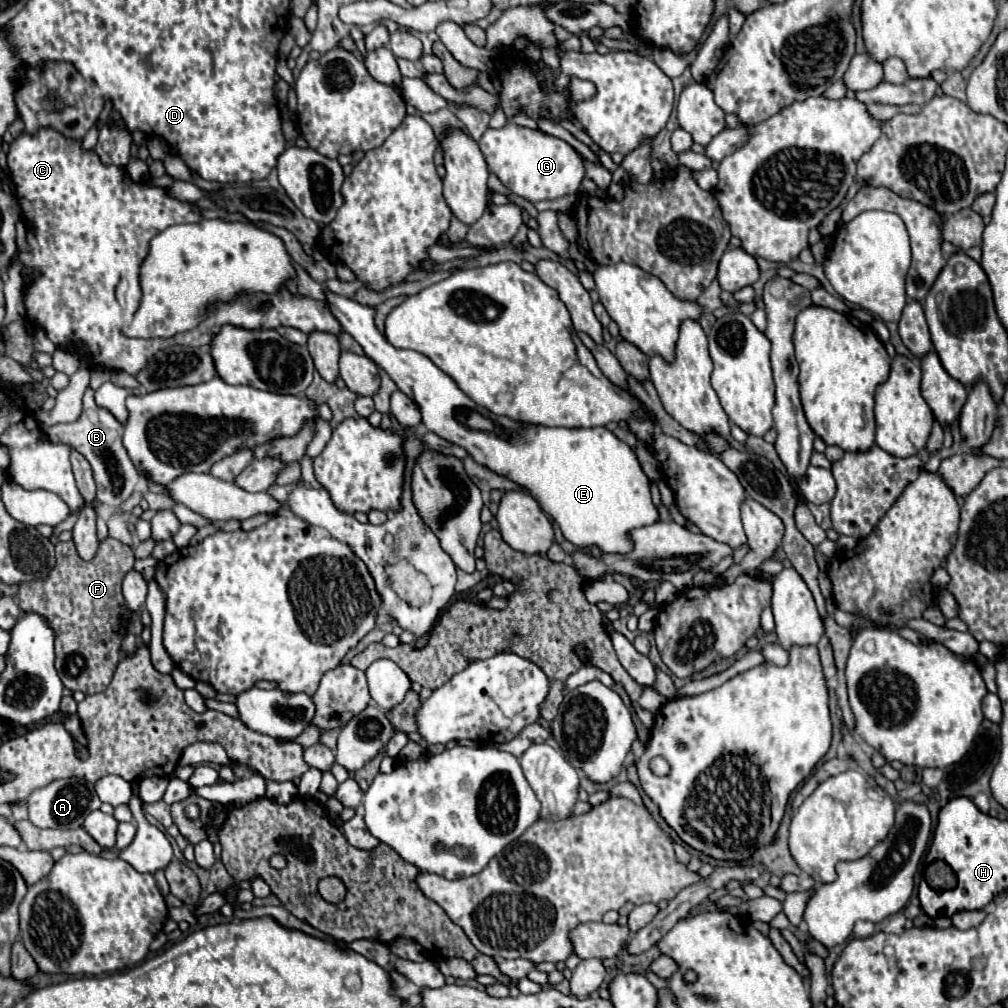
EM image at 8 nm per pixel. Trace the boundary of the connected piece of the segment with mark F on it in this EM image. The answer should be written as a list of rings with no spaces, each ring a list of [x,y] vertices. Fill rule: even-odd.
[[[108,537],[92,561],[82,561],[76,553],[74,541],[56,543],[56,567],[44,581],[22,583],[18,589],[18,607],[22,613],[42,613],[46,625],[54,629],[56,641],[56,669],[68,689],[74,691],[74,677],[68,671],[68,657],[82,655],[86,665],[76,677],[76,689],[86,695],[102,693],[108,687],[118,661],[122,659],[122,641],[128,633],[142,633],[144,625],[138,611],[128,611],[122,597],[122,579],[130,569],[116,557],[134,557],[134,551]],[[126,631],[126,633],[118,633]]]

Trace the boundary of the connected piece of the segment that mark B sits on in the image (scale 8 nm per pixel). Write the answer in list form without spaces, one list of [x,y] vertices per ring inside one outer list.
[[[90,387],[84,393],[84,411],[78,421],[44,429],[44,435],[50,441],[66,443],[66,445],[78,449],[90,461],[94,479],[96,479],[96,487],[98,487],[96,501],[102,505],[110,505],[110,507],[120,507],[132,495],[136,483],[140,481],[140,475],[122,445],[122,429],[124,427],[112,417],[112,413],[108,413],[106,409],[100,409],[94,403],[94,391]]]

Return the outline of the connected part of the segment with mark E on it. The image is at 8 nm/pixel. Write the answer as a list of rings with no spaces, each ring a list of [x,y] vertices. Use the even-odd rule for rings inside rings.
[[[328,293],[328,305],[334,313],[334,317],[340,321],[342,329],[352,335],[364,349],[364,353],[378,365],[382,367],[392,381],[398,385],[398,389],[410,397],[420,413],[422,413],[422,423],[428,427],[428,431],[440,435],[442,439],[462,447],[468,451],[468,455],[478,461],[478,465],[484,465],[492,473],[498,473],[520,487],[524,487],[530,495],[536,497],[540,507],[548,517],[554,519],[554,523],[560,527],[562,535],[566,541],[570,541],[578,549],[588,549],[588,547],[598,547],[602,553],[620,553],[626,555],[630,549],[634,549],[634,541],[630,533],[638,527],[654,525],[660,521],[660,513],[656,505],[652,503],[650,495],[650,479],[642,471],[642,465],[634,451],[620,441],[610,429],[606,427],[590,427],[590,429],[552,429],[552,427],[542,427],[542,425],[522,425],[510,417],[494,415],[488,409],[476,405],[462,389],[458,389],[458,383],[440,371],[428,357],[416,351],[406,351],[406,349],[396,349],[392,347],[386,337],[376,329],[374,325],[374,309],[368,305],[360,305],[354,299],[340,297],[334,293]],[[470,413],[478,413],[482,417],[488,417],[494,423],[492,431],[478,431],[470,429],[466,425],[466,417]]]

